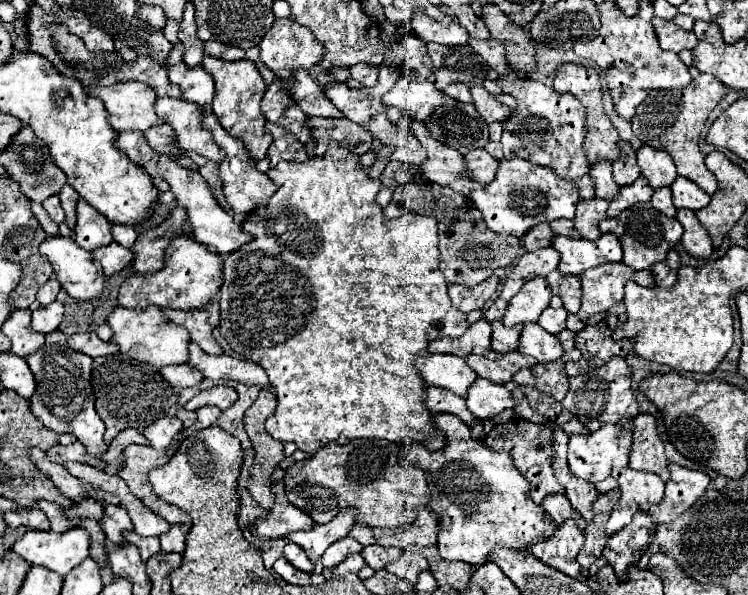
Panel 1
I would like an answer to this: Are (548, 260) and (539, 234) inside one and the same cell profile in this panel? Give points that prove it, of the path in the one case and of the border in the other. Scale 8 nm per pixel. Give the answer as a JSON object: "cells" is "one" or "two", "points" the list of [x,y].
{"cells":"two","points":[[522,251],[532,252],[537,251],[538,249],[542,249],[542,247],[551,246]]}

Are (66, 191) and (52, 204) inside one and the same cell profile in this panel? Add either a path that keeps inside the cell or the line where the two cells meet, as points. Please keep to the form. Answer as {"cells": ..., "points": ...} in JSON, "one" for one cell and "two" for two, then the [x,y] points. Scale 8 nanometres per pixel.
{"cells":"two","points":[[58,194],[58,197],[61,201],[62,209],[65,213],[65,221]]}

